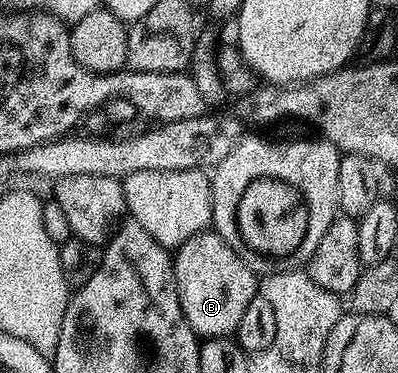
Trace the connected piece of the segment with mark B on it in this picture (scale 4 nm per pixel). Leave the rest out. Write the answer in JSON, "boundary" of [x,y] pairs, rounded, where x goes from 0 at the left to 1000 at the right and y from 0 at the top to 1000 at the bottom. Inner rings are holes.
{"boundary":[[[535,614],[472,635],[472,646],[442,665],[432,692],[452,828],[487,895],[508,909],[585,901],[613,850],[623,807],[648,788],[653,748],[643,729]]]}

